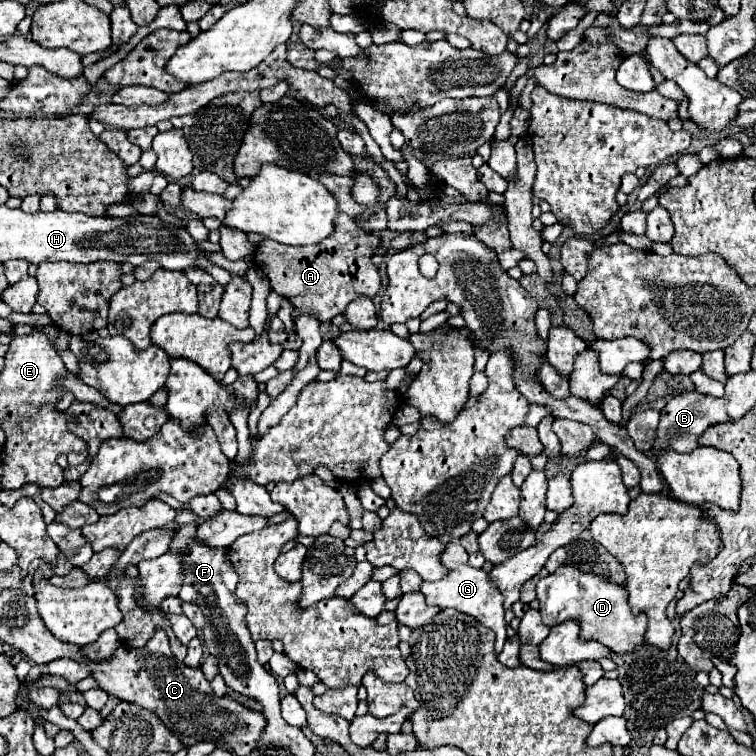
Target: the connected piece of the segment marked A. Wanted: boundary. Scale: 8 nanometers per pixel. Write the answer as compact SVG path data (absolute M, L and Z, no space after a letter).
M338 213L336 229L330 237L326 237L326 241L306 247L292 247L266 239L256 247L254 263L270 279L272 291L286 297L296 311L310 311L320 321L330 321L342 313L354 297L374 297L378 293L380 275L370 261L378 245L380 239L376 235L368 235L360 229L350 215Z

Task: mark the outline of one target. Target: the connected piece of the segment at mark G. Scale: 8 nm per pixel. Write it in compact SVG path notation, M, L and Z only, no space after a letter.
M448 543L446 549L440 555L442 565L446 565L448 575L442 581L434 581L434 583L422 583L422 595L426 597L426 601L430 605L436 605L440 609L456 609L462 613L468 613L470 617L478 619L484 627L490 627L496 633L496 653L502 651L502 645L506 641L506 623L504 623L504 609L502 609L502 595L498 593L498 589L494 589L488 581L488 573L484 573L482 569L474 569L468 565L468 553L460 543Z

